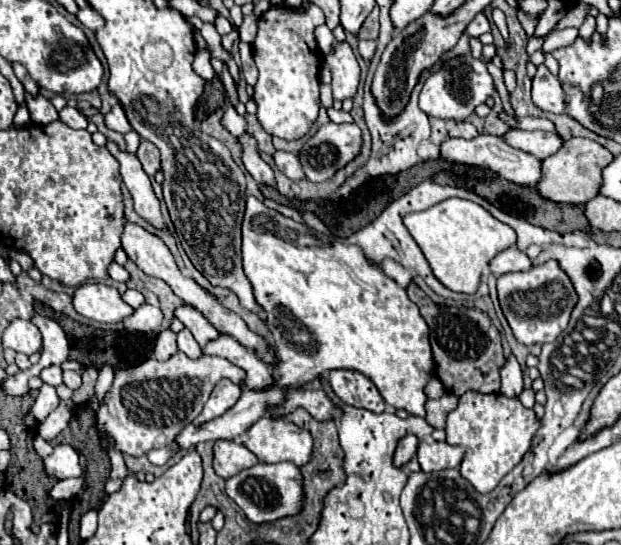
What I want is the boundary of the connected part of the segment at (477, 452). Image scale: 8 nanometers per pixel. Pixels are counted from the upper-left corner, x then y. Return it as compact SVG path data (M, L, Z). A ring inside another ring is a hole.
M470 390L460 396L458 406L448 414L446 442L466 448L458 470L462 478L466 478L480 494L488 494L524 458L524 454L530 450L532 436L540 426L542 422L536 412L522 406L518 398Z

